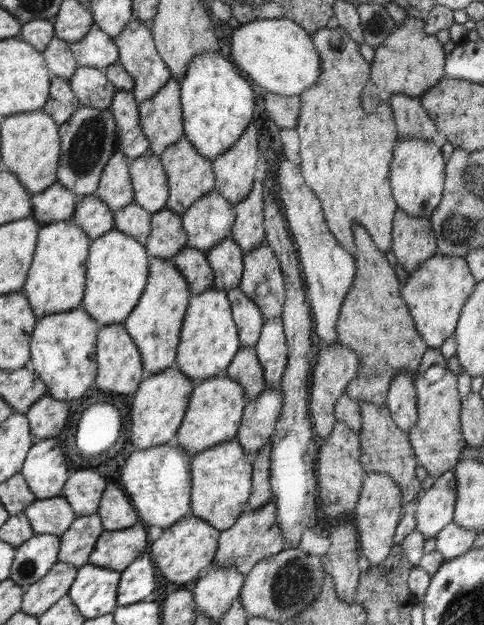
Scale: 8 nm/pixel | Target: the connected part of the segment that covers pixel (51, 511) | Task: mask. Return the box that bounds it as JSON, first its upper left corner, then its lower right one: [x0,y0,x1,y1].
[23,496,77,535]

